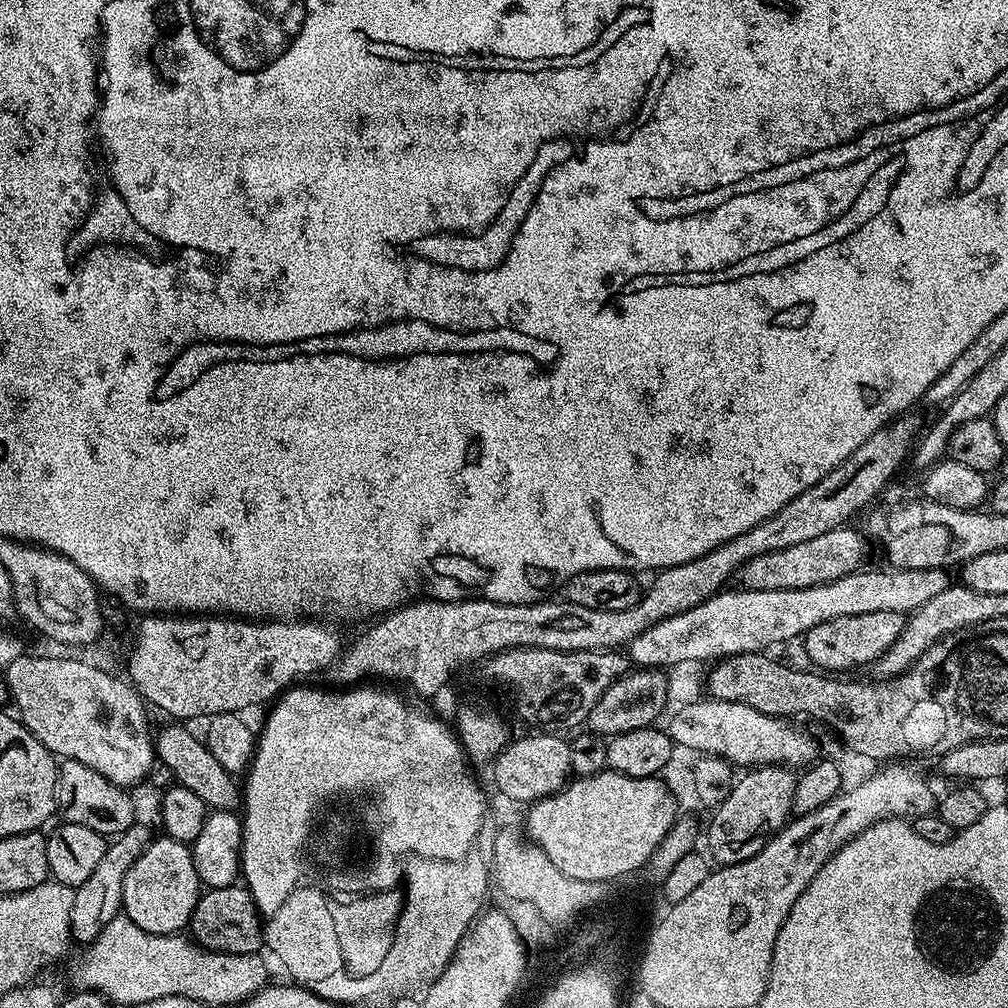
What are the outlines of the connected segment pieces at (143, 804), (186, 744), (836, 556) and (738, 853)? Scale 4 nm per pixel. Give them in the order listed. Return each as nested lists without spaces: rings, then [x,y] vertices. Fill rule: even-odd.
[[[151,783],[135,785],[130,795],[134,802],[134,822],[119,836],[115,837],[105,847],[102,862],[94,866],[90,878],[74,889],[74,906],[70,912],[70,926],[72,927],[72,940],[87,946],[98,938],[98,934],[115,916],[122,912],[122,882],[126,878],[126,870],[134,866],[134,862],[152,845],[157,835],[160,823],[161,793],[151,788]]]
[[[168,722],[161,732],[157,731],[154,736],[156,746],[156,759],[162,765],[172,771],[172,780],[177,784],[186,786],[186,790],[194,790],[194,794],[198,794],[198,798],[202,798],[202,802],[208,804],[209,809],[218,812],[236,812],[242,804],[242,788],[239,783],[235,784],[233,773],[227,772],[218,761],[214,759],[214,754],[210,754],[208,745],[204,743],[199,735],[196,736],[191,732],[191,727],[185,726],[180,722]]]
[[[841,526],[810,542],[798,542],[798,546],[786,546],[786,550],[774,550],[758,558],[750,558],[740,567],[738,573],[739,587],[750,590],[802,590],[815,584],[828,584],[831,580],[842,578],[857,571],[864,560],[866,540],[852,526]]]
[[[765,764],[745,772],[748,773],[741,780],[739,777],[733,783],[726,802],[716,805],[708,824],[706,852],[720,866],[754,858],[754,854],[758,854],[758,850],[762,850],[792,816],[797,773],[791,767]]]

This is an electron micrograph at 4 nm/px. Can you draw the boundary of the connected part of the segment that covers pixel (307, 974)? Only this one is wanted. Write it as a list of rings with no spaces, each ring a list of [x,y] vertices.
[[[301,883],[278,906],[264,924],[264,943],[284,963],[291,979],[300,984],[304,980],[318,980],[332,974],[338,968],[336,944],[338,936],[332,921],[331,908],[325,895],[311,893],[315,883]]]

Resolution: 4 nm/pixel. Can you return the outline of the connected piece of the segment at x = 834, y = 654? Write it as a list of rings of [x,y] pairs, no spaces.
[[[875,612],[874,614],[854,614],[846,618],[834,618],[814,626],[804,633],[804,652],[813,660],[817,669],[828,674],[844,674],[847,668],[860,668],[863,664],[875,665],[876,660],[902,634],[905,617],[899,612]]]

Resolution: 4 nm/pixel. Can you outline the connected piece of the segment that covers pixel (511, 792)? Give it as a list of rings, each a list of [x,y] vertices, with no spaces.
[[[524,736],[521,740],[513,739],[503,752],[499,752],[495,760],[491,761],[492,780],[495,791],[506,794],[517,805],[527,806],[534,803],[535,800],[541,800],[547,796],[552,796],[559,792],[565,784],[569,783],[573,775],[570,766],[570,746],[565,737],[560,736]]]

